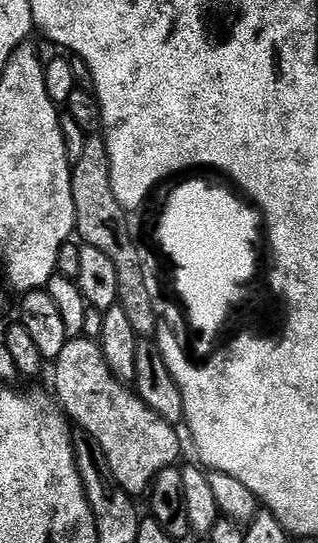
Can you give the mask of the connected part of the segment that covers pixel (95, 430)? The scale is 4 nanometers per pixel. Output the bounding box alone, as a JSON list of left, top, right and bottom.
[52,338,181,497]

